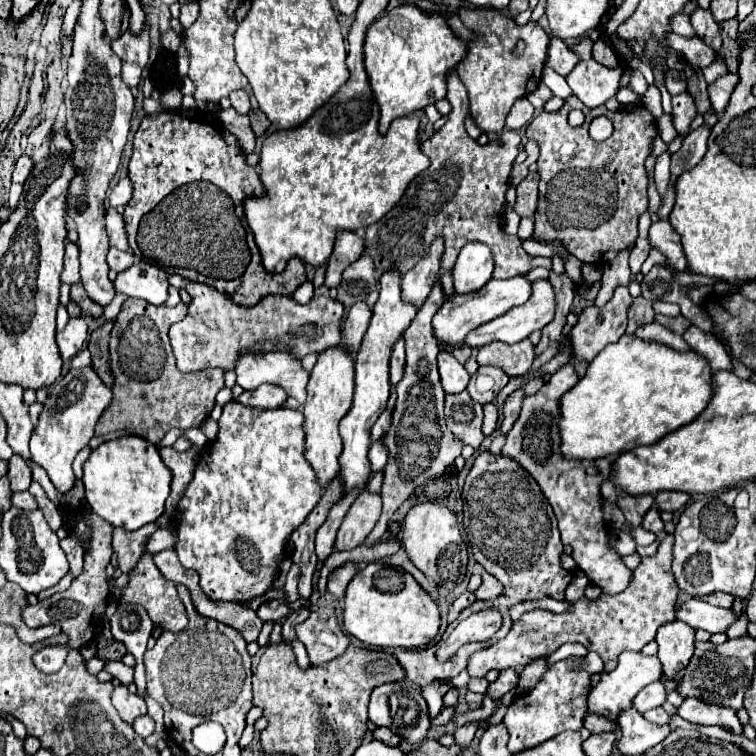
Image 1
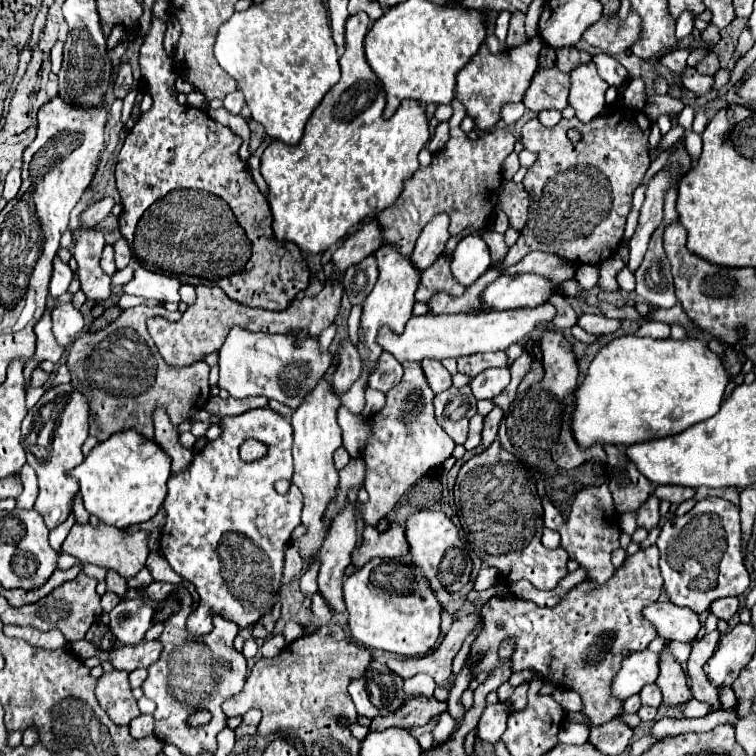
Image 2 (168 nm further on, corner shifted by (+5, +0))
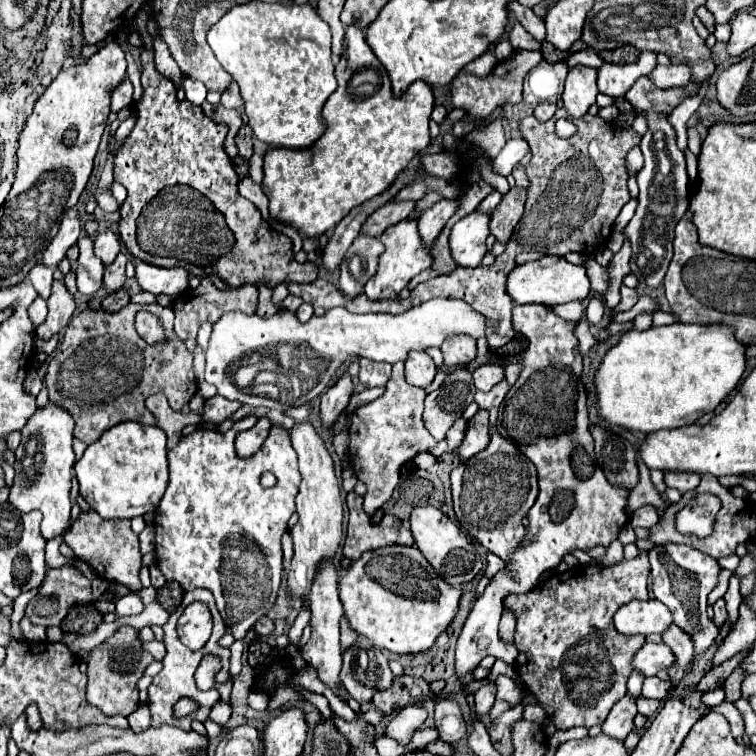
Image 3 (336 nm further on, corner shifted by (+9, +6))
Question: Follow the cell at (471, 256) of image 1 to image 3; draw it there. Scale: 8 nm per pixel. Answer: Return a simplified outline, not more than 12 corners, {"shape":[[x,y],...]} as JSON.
{"shape":[[474,211],[450,233],[458,267],[478,267],[490,215]]}

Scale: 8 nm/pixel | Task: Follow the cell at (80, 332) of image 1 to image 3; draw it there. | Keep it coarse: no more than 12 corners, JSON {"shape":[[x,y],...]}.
{"shape":[[64,283],[52,285],[48,317],[36,333],[42,339],[62,333],[74,315],[74,297]]}

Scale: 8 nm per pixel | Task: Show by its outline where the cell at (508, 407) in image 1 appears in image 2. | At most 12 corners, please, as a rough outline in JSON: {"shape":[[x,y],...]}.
{"shape":[[494,407],[484,417],[482,447],[486,449],[498,433],[502,409]]}

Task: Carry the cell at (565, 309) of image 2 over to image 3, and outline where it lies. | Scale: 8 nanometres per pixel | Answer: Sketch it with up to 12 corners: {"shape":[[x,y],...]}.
{"shape":[[586,321],[576,323],[574,335],[580,341],[580,351],[588,349],[596,343]]}

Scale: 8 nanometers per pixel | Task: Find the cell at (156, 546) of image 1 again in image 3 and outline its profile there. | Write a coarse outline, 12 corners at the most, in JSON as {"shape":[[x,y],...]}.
{"shape":[[80,513],[64,543],[100,577],[142,589],[130,521]]}

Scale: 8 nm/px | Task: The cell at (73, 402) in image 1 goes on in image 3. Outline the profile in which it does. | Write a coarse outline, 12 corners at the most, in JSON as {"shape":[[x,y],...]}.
{"shape":[[38,407],[20,431],[10,503],[70,521],[74,419]]}

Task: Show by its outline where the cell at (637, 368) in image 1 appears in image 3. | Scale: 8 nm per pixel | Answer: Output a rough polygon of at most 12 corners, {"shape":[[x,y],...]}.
{"shape":[[726,325],[626,331],[598,417],[652,433],[714,411],[744,373]]}

